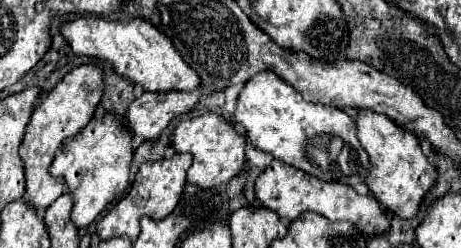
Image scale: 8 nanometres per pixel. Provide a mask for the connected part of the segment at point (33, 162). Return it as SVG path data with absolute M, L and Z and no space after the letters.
M83 64L73 68L65 78L47 92L39 106L35 108L31 122L25 132L25 144L21 144L21 158L25 162L25 178L27 178L27 196L25 200L35 206L39 212L45 210L51 202L55 202L57 196L65 192L65 180L55 178L49 174L49 166L55 158L55 152L65 142L65 138L79 134L81 128L87 126L87 122L93 118L93 112L101 100L103 94L103 70L97 64Z

